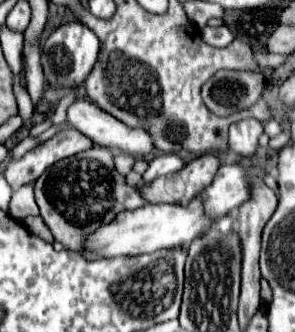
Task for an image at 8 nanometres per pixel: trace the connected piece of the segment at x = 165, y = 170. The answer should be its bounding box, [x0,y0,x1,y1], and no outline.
[143,153,185,183]

